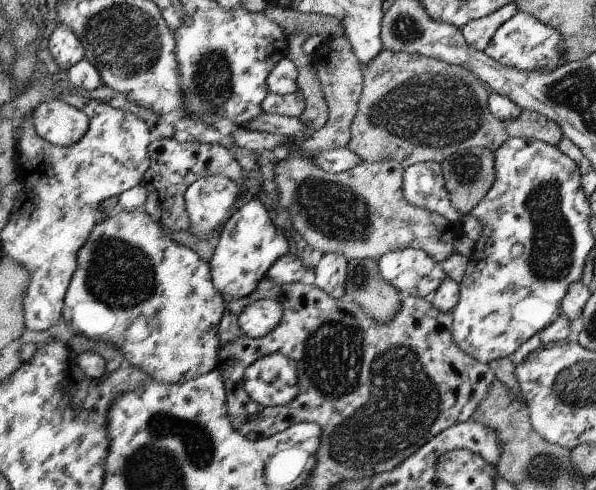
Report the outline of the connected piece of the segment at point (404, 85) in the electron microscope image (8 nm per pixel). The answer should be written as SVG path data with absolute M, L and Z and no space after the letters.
M383 49L373 61L362 66L363 88L359 108L350 126L350 139L346 146L363 161L378 163L383 160L399 161L410 167L419 163L439 163L465 149L481 147L495 152L510 139L535 139L557 146L562 140L562 127L546 115L524 110L519 120L500 121L489 107L486 84L473 71L459 64L427 55L394 52Z

